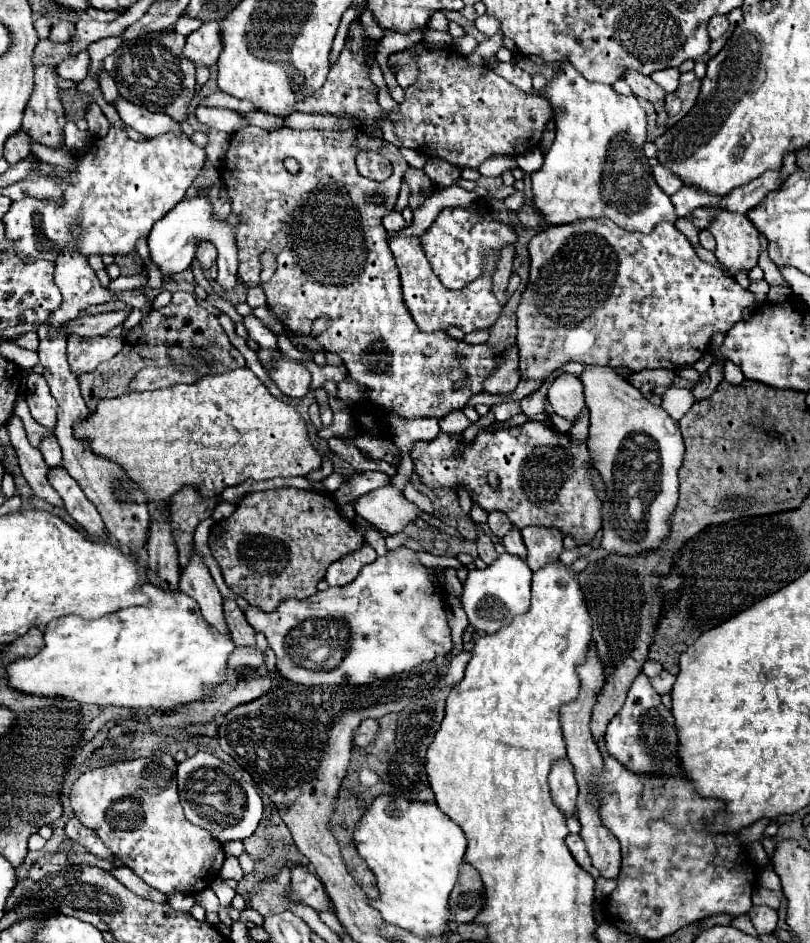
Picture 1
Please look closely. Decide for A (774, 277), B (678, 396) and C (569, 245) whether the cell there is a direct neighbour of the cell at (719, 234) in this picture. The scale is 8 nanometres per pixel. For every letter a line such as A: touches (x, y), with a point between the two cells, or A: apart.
A: touches (761, 250)
B: apart
C: touches (726, 273)

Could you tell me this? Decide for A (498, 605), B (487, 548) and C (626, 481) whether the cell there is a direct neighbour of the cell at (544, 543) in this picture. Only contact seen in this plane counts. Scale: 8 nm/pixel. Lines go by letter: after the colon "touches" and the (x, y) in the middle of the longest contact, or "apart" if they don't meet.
A: touches (528, 566)
B: apart
C: apart

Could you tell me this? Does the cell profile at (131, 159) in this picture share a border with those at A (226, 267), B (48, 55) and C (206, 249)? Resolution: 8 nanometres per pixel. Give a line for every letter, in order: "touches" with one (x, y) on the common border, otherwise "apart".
A: touches (164, 216)
B: apart
C: apart

